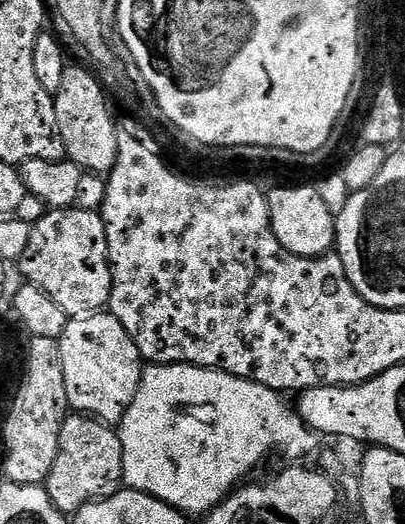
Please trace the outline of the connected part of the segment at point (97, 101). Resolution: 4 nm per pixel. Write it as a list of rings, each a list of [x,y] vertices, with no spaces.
[[[69,65],[61,77],[61,89],[57,89],[55,108],[57,109],[57,125],[61,129],[61,141],[63,142],[63,154],[84,172],[106,176],[113,169],[117,161],[117,126],[116,116],[111,116],[112,100],[109,98],[103,86],[99,84],[99,78],[86,66],[75,67]]]

